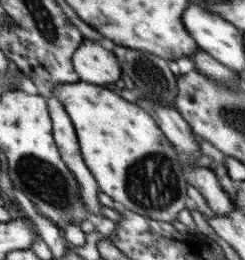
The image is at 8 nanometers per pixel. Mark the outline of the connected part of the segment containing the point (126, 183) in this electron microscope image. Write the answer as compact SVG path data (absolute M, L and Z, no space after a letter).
M81 80L55 85L51 95L63 103L74 124L82 157L100 190L137 214L176 223L178 212L188 206L188 182L179 154L157 122L121 95Z

